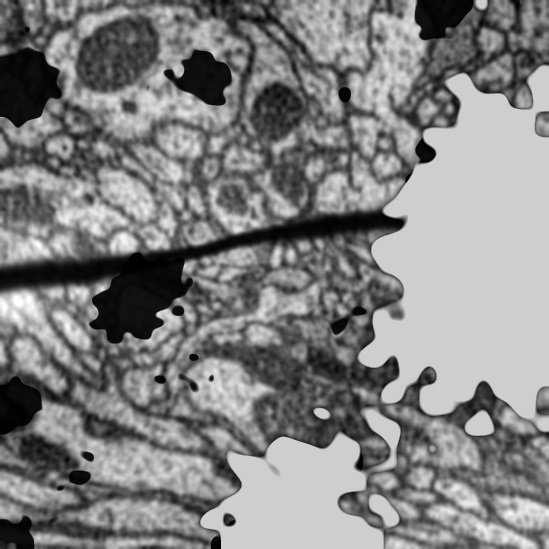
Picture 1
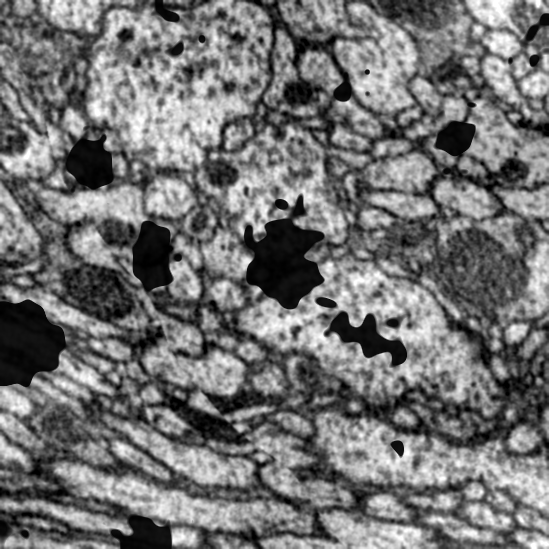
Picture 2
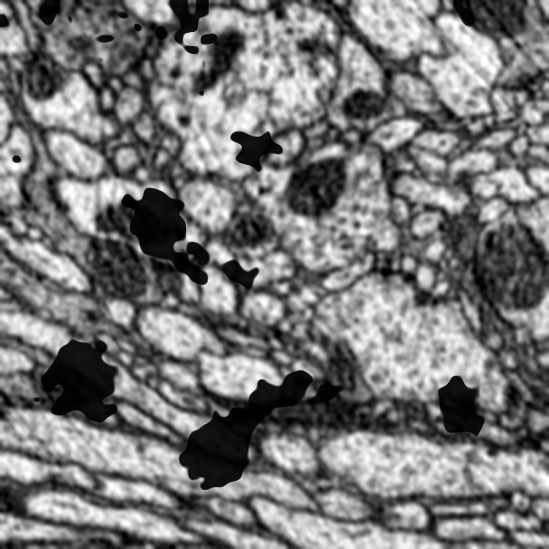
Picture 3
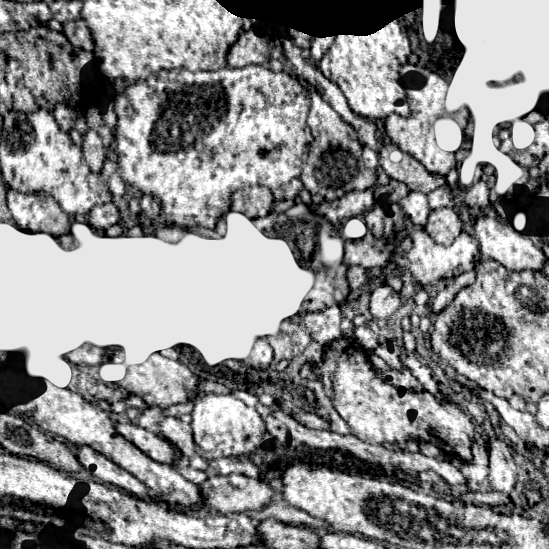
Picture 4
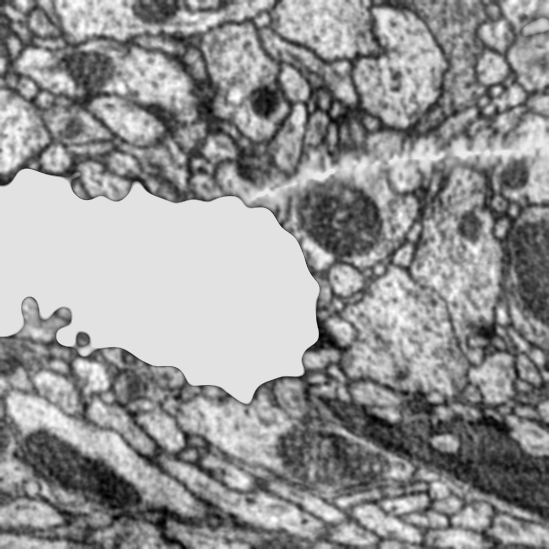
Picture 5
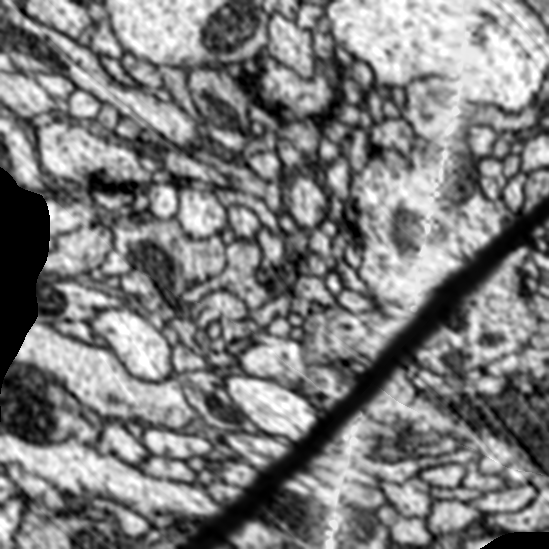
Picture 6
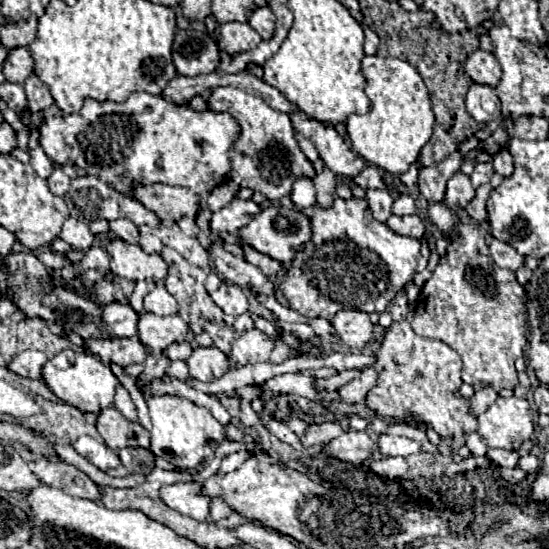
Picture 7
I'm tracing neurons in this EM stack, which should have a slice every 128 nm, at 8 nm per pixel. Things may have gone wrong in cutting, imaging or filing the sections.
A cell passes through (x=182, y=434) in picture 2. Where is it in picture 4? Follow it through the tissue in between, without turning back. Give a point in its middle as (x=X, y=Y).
(x=152, y=447)

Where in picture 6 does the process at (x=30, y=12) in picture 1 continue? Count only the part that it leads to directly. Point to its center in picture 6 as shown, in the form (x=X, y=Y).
(x=143, y=71)

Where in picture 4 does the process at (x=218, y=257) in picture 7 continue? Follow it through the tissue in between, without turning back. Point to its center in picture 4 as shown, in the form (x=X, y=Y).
(x=326, y=326)

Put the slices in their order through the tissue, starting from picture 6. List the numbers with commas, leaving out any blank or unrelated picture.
6, 5, 7, 1, 4, 3, 2

